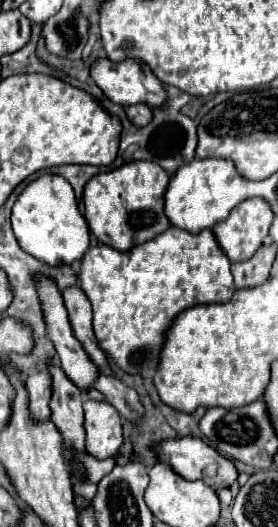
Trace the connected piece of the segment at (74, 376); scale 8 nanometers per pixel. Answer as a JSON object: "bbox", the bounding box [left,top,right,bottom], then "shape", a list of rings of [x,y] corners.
{"bbox":[37,278,97,392],"shape":[[[39,278],[37,280],[37,288],[39,288],[39,294],[41,294],[41,304],[43,304],[43,312],[45,312],[45,324],[47,324],[47,330],[49,330],[49,338],[53,340],[55,344],[55,350],[57,350],[57,356],[59,356],[59,364],[63,368],[63,372],[67,374],[67,378],[81,390],[81,392],[87,392],[89,388],[93,388],[95,380],[97,380],[97,366],[91,362],[89,354],[83,350],[81,342],[75,338],[73,330],[71,330],[71,324],[69,324],[69,318],[67,318],[67,310],[61,302],[61,292],[57,290],[57,286],[53,286],[53,280],[47,280],[47,278]]]}

